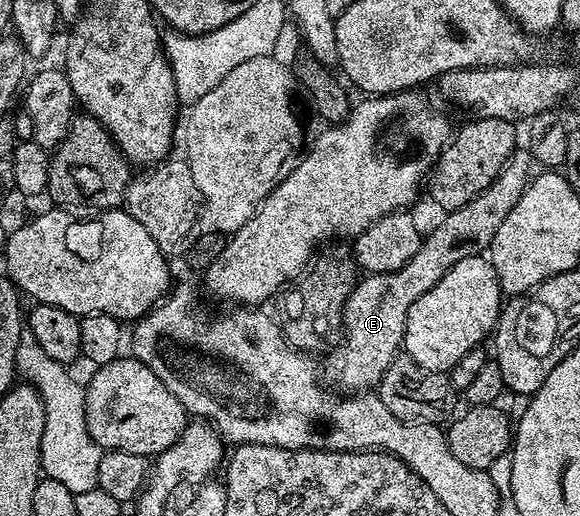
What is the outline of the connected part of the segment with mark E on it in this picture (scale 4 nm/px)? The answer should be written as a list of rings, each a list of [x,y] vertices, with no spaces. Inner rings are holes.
[[[515,147],[500,174],[472,202],[447,211],[446,216],[431,232],[427,231],[420,250],[400,270],[366,274],[355,283],[340,313],[340,324],[346,327],[346,344],[342,344],[326,360],[324,376],[335,384],[335,389],[346,394],[357,394],[373,389],[382,380],[384,370],[399,355],[406,339],[408,310],[420,294],[428,294],[456,262],[481,256],[489,249],[500,222],[508,218],[512,206],[520,202],[527,184],[536,172],[536,161],[529,147]]]

